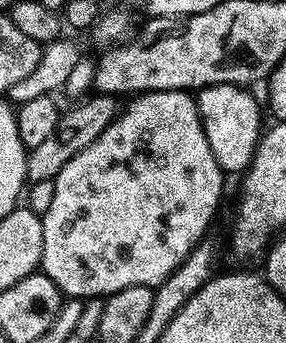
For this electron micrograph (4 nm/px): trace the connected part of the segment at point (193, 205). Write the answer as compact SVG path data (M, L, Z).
M153 90L147 94L139 94L131 97L130 102L125 103L124 109L118 117L112 120L104 132L84 152L72 156L64 168L54 177L54 191L52 192L52 204L48 212L41 215L44 228L44 252L42 253L41 273L49 276L52 284L60 288L60 292L66 298L100 298L120 292L124 288L133 286L159 286L160 283L178 267L192 252L192 248L203 238L207 237L210 221L218 210L218 201L222 198L222 178L224 171L216 164L216 156L212 156L212 148L208 148L208 140L204 136L202 121L198 115L198 104L193 93L184 90Z

